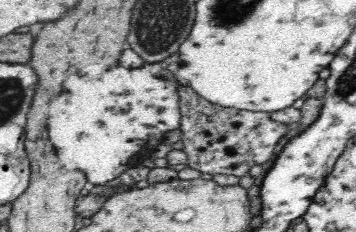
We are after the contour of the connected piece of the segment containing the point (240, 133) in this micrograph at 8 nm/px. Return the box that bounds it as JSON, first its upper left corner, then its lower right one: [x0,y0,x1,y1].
[178,86,286,178]

